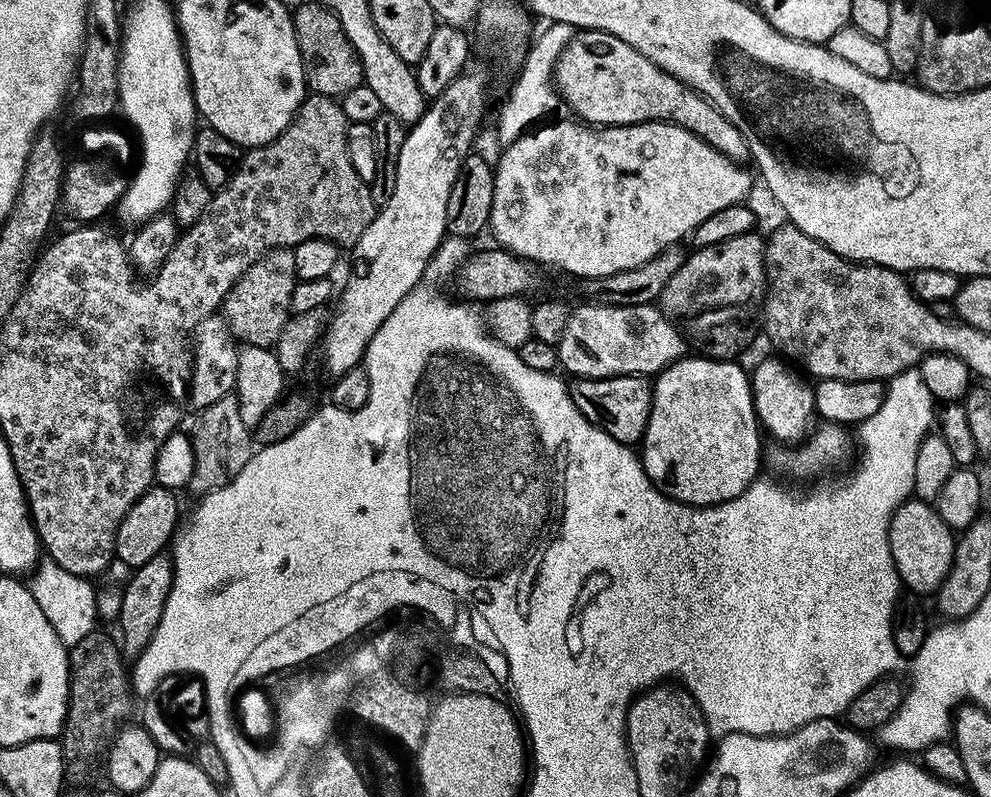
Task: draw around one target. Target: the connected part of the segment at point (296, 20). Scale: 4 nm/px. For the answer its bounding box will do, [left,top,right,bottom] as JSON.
[292,1,363,98]

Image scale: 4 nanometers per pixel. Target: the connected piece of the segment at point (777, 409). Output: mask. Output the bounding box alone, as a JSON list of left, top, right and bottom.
[750,357,815,444]

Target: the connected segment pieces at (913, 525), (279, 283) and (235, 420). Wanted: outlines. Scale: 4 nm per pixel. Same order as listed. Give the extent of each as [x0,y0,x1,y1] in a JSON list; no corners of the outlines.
[[888,498,956,593],[222,248,297,348],[188,394,254,498]]

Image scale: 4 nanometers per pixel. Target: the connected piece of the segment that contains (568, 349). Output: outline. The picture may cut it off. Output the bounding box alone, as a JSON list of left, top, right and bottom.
[558,302,684,380]

